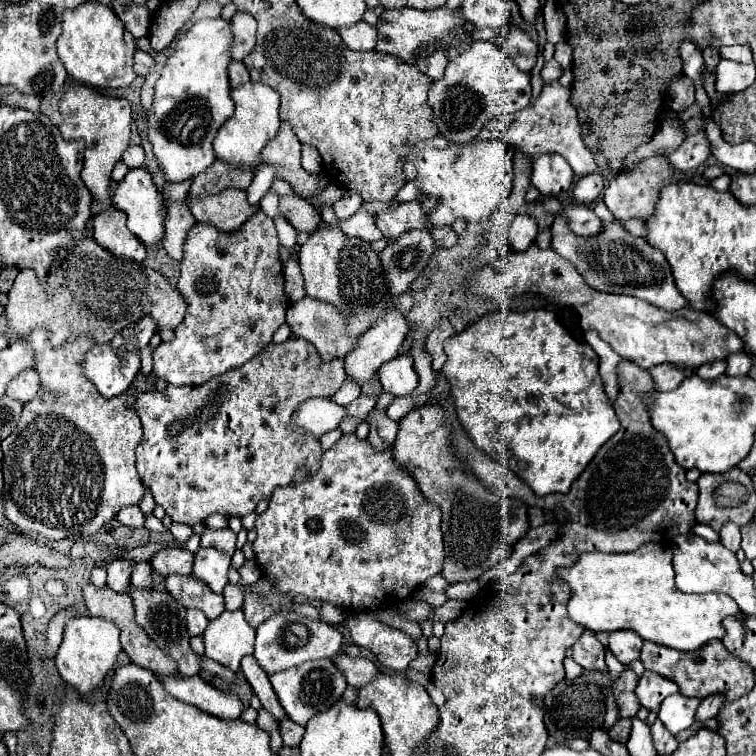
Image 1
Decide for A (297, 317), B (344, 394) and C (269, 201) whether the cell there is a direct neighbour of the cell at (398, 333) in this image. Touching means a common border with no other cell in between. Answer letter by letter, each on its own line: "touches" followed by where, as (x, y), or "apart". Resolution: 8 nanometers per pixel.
A: touches (353, 349)
B: touches (354, 379)
C: apart

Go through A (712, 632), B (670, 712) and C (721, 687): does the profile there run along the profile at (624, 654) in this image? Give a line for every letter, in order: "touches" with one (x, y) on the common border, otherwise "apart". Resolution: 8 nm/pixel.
A: touches (629, 630)
B: apart
C: touches (640, 650)

